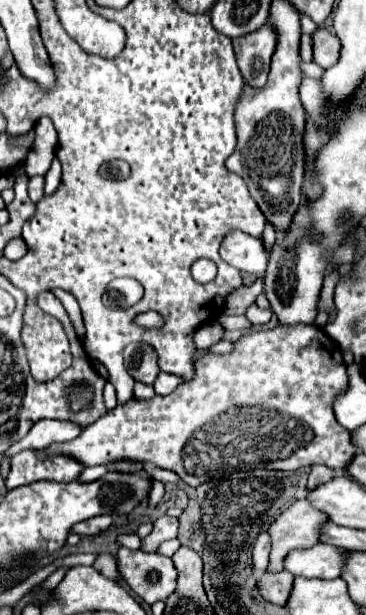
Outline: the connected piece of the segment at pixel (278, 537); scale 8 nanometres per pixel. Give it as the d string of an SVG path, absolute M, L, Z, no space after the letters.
M304 498L294 502L268 530L270 534L270 572L282 570L284 556L294 548L310 548L318 544L320 522L324 522L328 516L324 516L320 510L308 506Z

